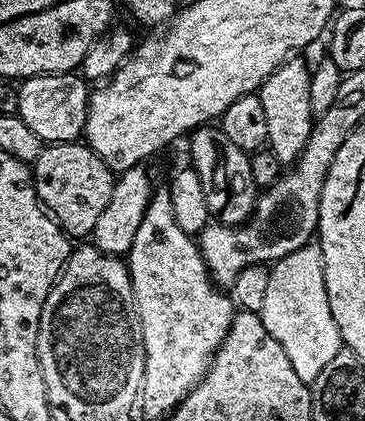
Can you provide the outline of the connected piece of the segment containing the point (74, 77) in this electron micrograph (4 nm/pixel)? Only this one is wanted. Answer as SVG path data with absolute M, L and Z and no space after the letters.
M80 74L36 75L17 87L17 115L41 138L42 144L76 143L82 138L91 87Z

